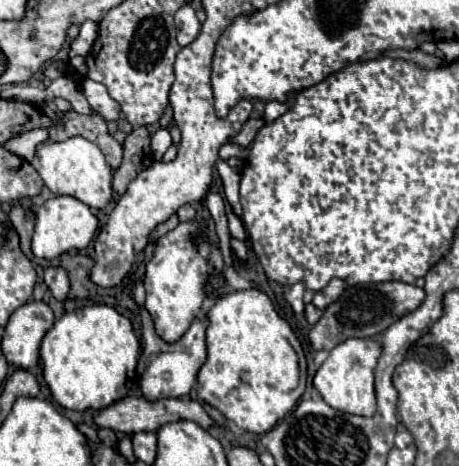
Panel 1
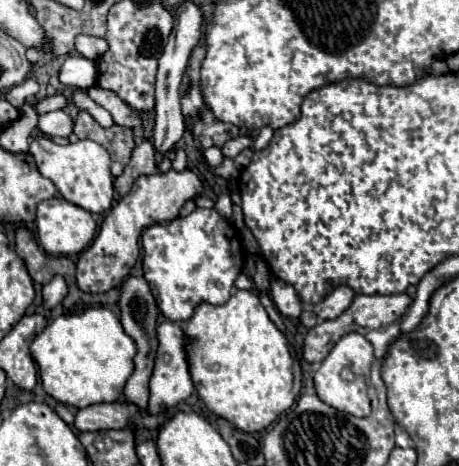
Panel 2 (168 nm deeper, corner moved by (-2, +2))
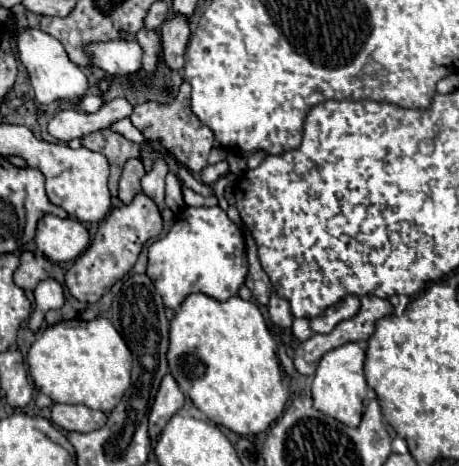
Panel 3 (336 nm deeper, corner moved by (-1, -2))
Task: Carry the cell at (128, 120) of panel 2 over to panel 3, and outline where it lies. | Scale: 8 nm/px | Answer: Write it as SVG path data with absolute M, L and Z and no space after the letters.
M187 81L181 83L181 89L171 105L159 105L151 101L137 105L131 113L131 123L145 135L145 139L161 139L163 145L177 157L177 161L189 167L189 171L201 173L203 167L207 167L207 153L215 145L215 137L211 135L209 127L203 127L203 123L195 119L195 113L191 111L191 87Z

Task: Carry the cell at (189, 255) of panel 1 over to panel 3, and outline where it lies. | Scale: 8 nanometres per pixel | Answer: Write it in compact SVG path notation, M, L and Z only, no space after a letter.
M185 207L171 231L149 245L147 275L163 297L165 307L179 309L191 293L203 293L217 301L237 295L247 277L247 251L241 229L221 207Z

